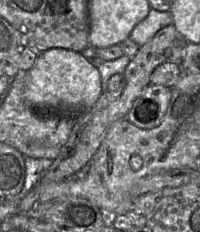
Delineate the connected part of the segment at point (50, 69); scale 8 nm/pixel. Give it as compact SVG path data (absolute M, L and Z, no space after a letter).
M53 48L39 53L34 65L26 71L24 98L31 108L41 112L88 112L102 93L98 69L78 52Z

